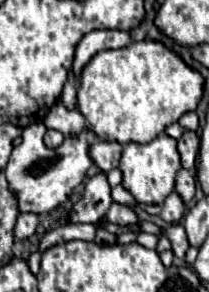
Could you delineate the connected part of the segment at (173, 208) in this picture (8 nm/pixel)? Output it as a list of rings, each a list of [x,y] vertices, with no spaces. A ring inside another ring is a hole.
[[[171,192],[169,200],[165,200],[165,204],[163,204],[161,218],[167,224],[177,224],[183,218],[183,214],[185,214],[185,204],[183,204],[181,196],[177,196],[177,192]]]

